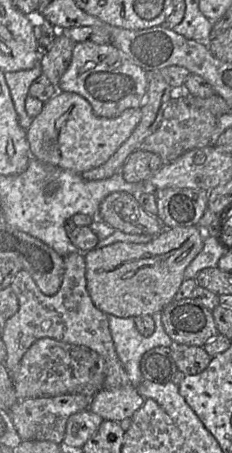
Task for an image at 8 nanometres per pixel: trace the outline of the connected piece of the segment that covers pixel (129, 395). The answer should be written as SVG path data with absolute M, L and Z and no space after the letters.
M132 385L117 389L101 389L91 397L89 408L104 420L120 422L131 418L143 406L143 398Z

